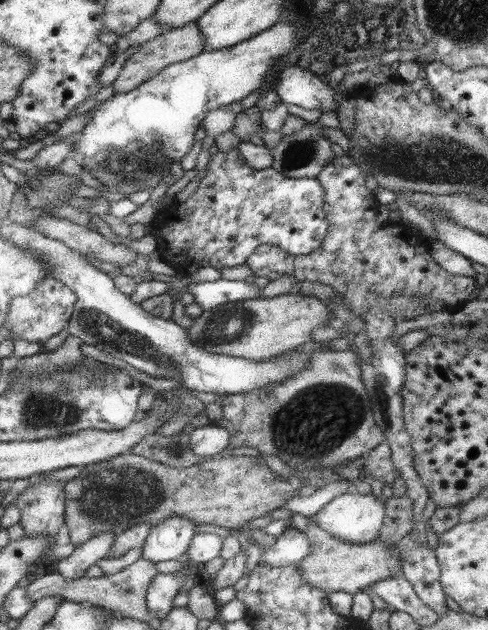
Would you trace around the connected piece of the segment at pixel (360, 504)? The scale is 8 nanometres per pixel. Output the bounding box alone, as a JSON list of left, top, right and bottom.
[315,490,384,543]

